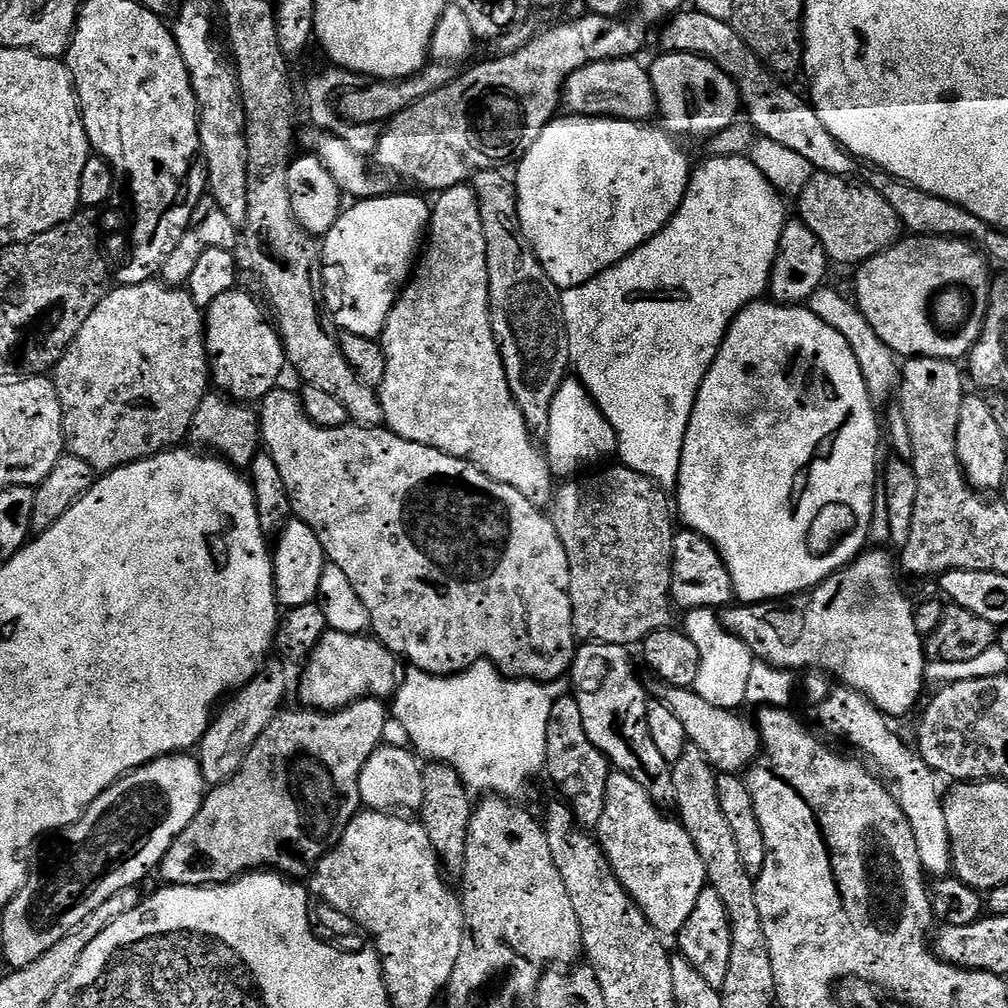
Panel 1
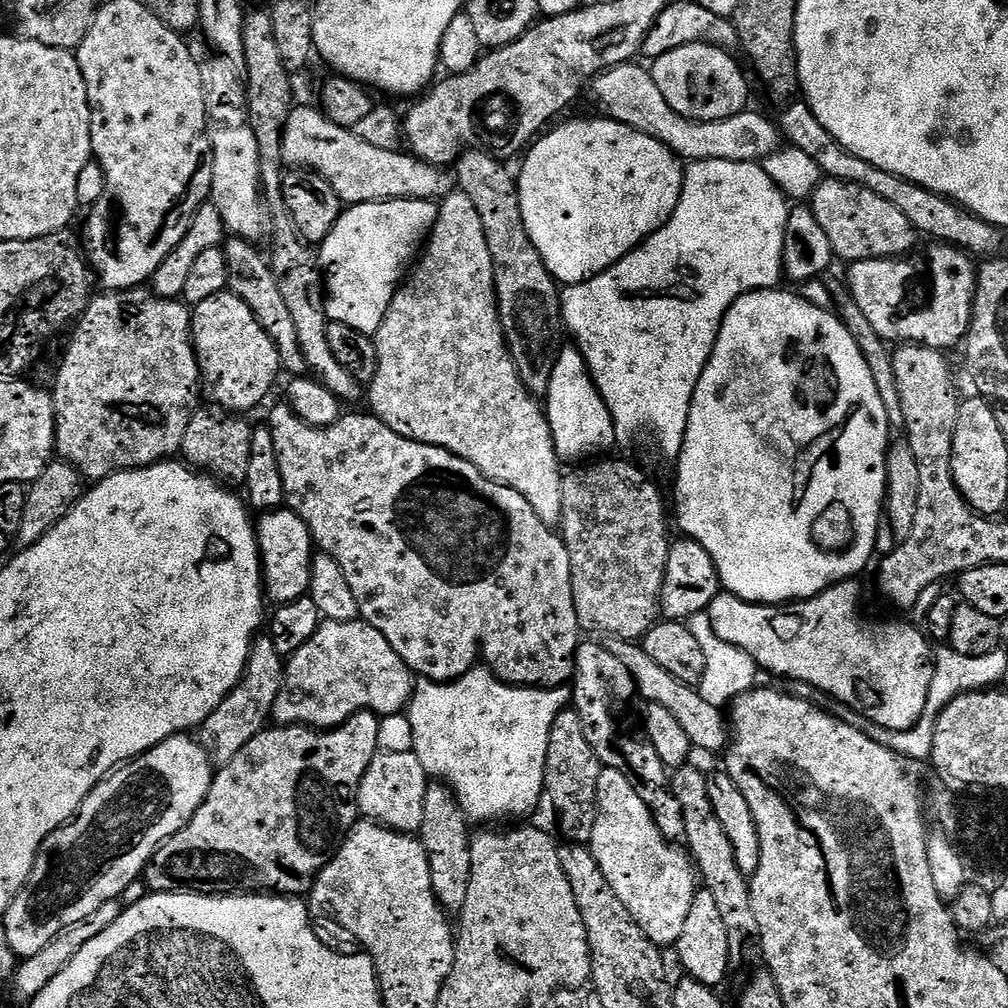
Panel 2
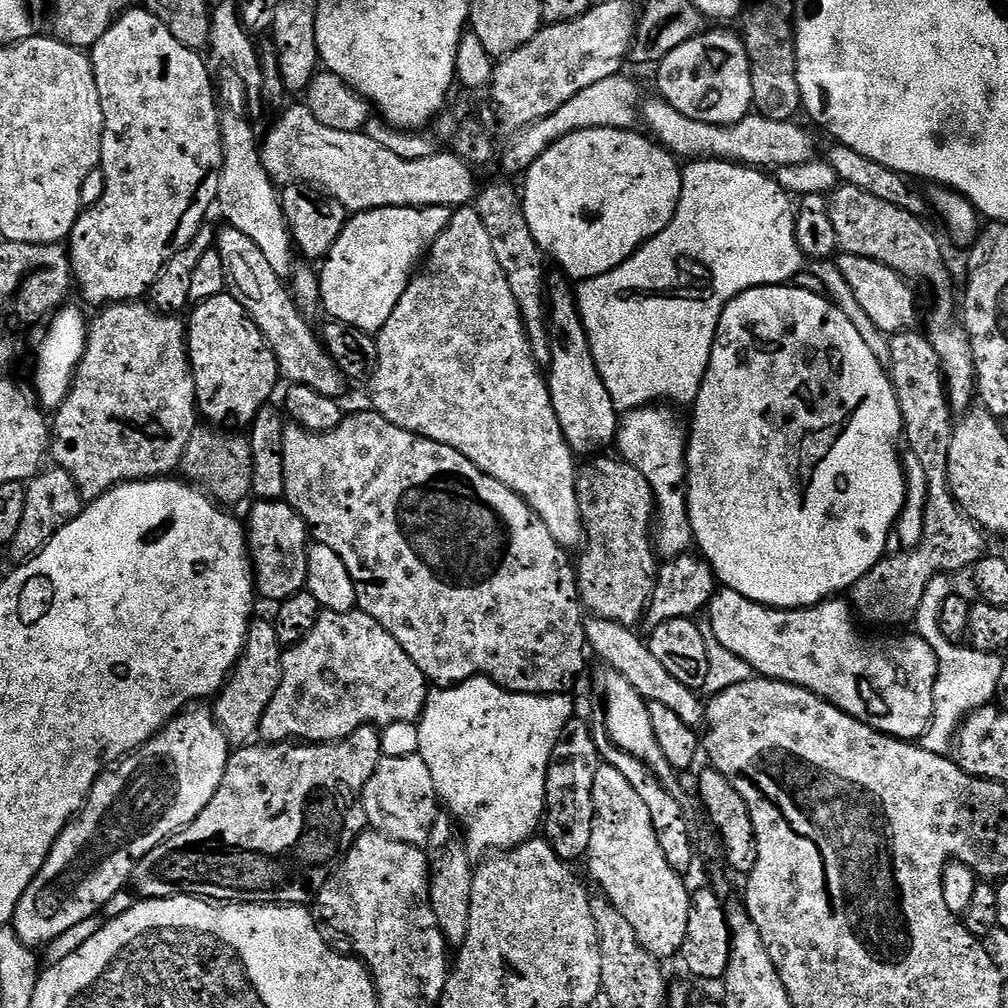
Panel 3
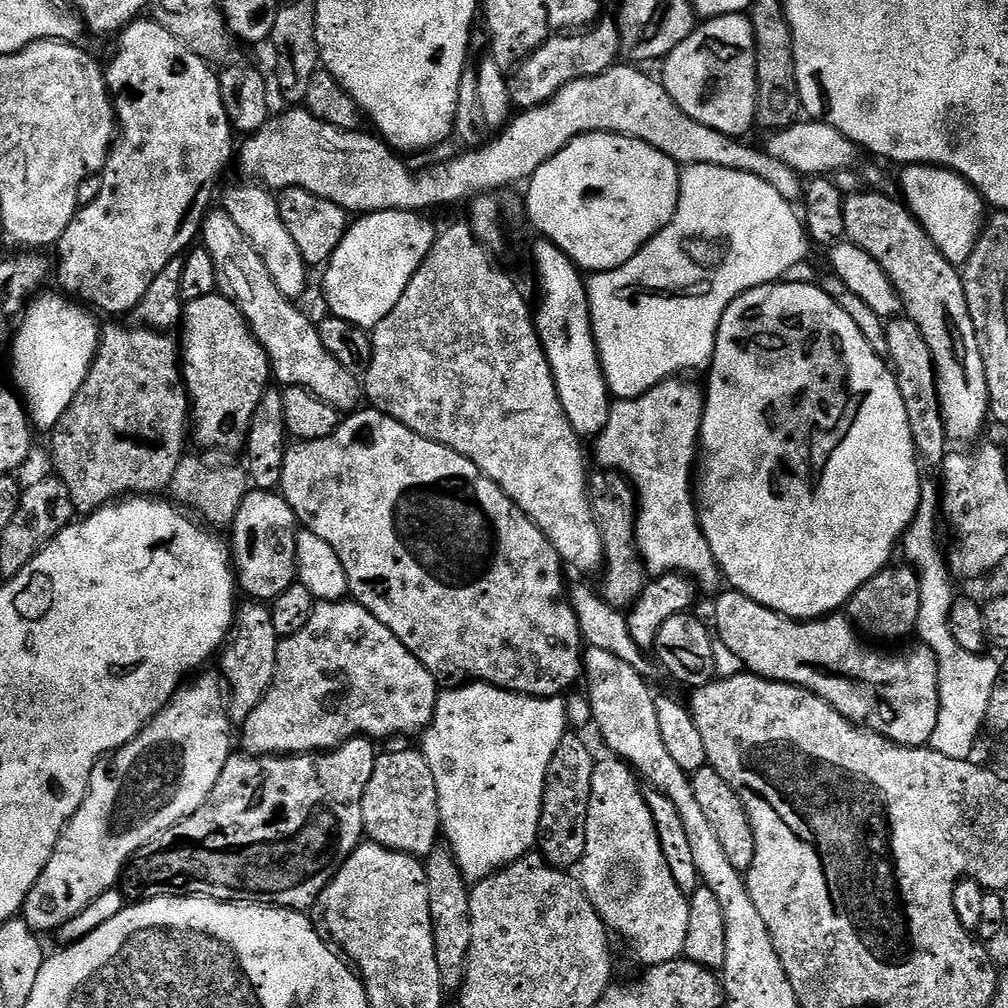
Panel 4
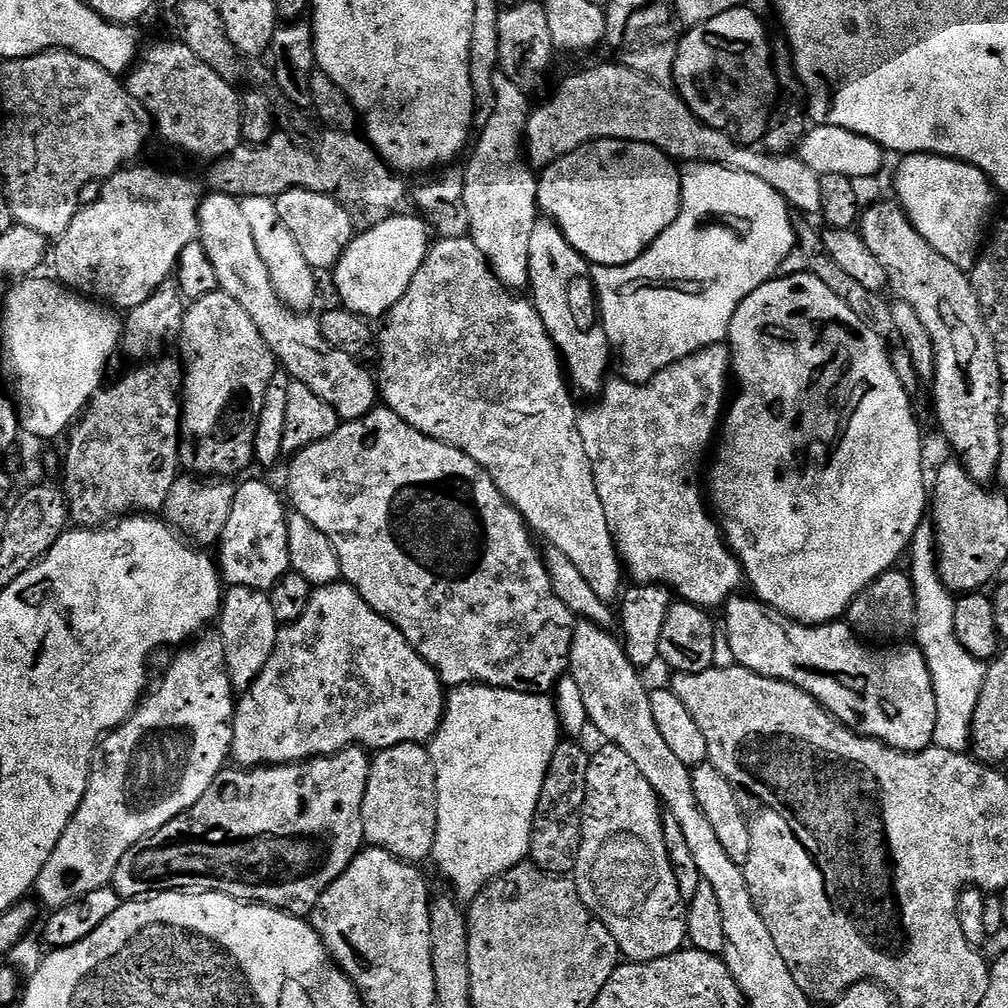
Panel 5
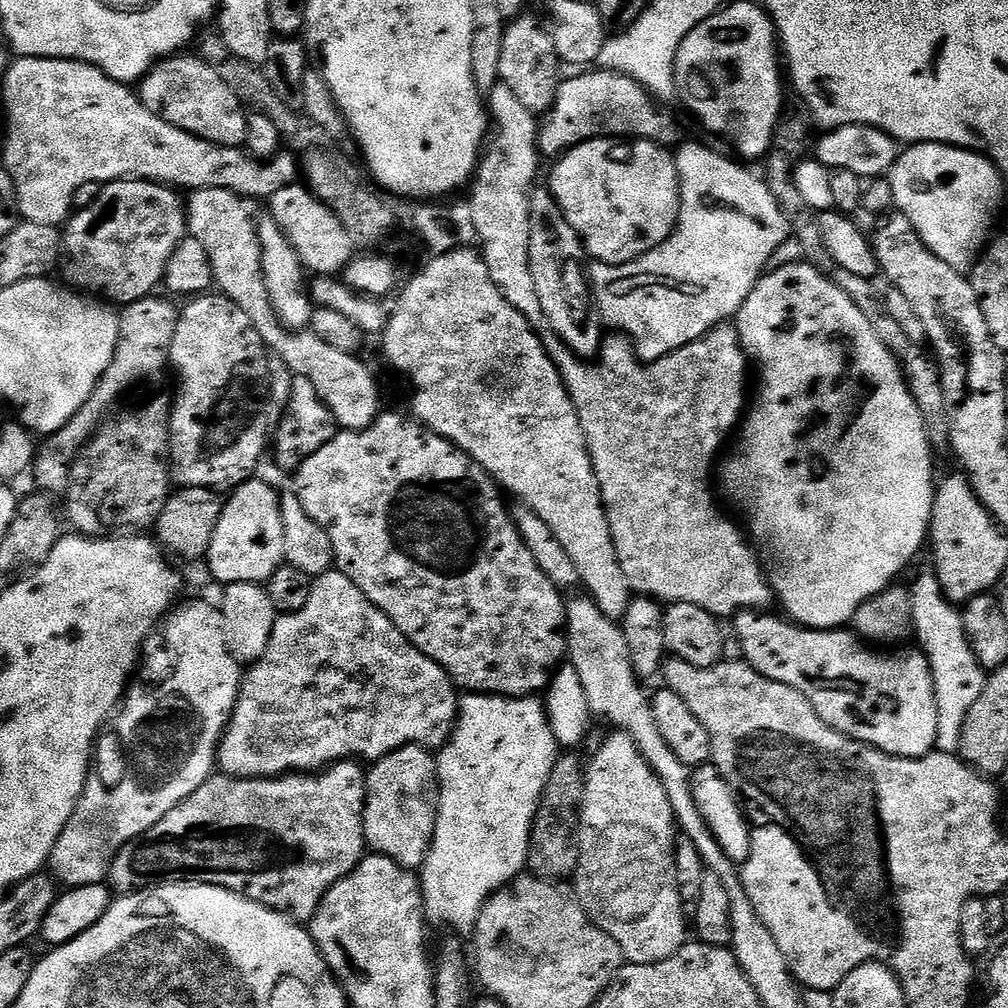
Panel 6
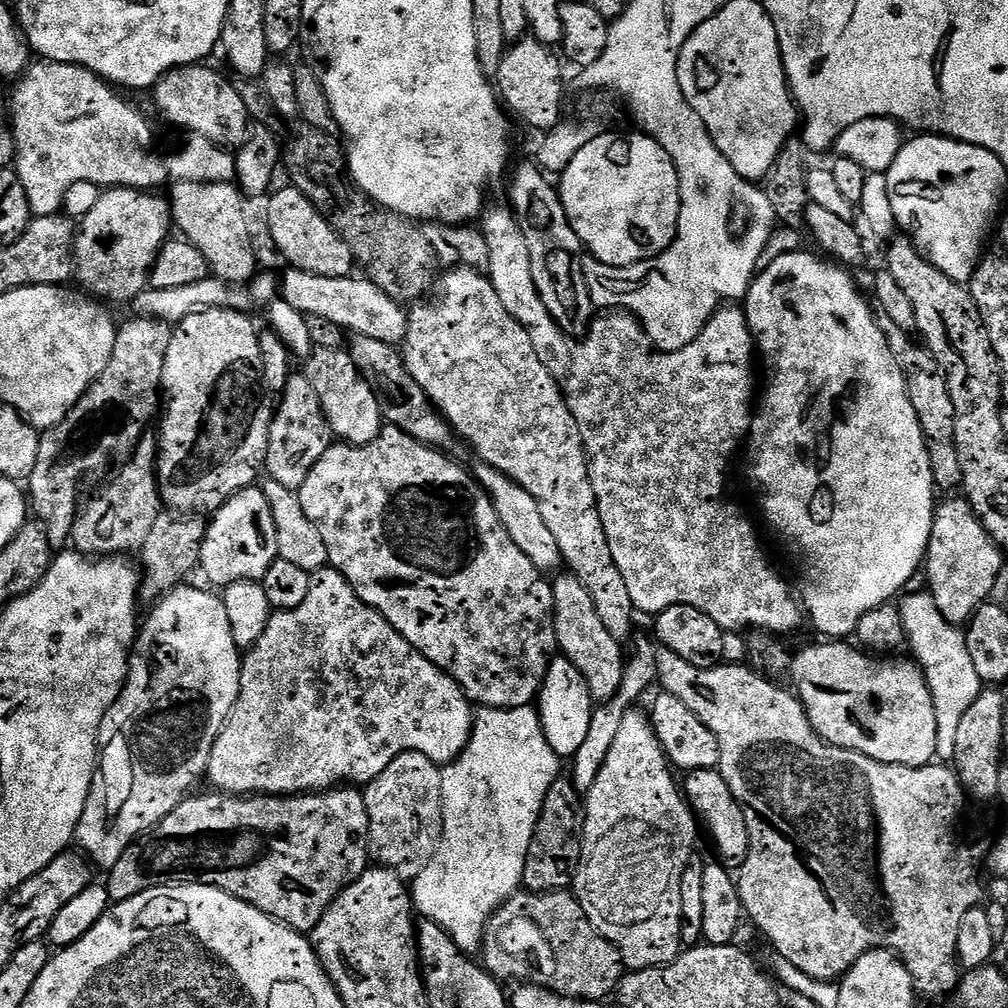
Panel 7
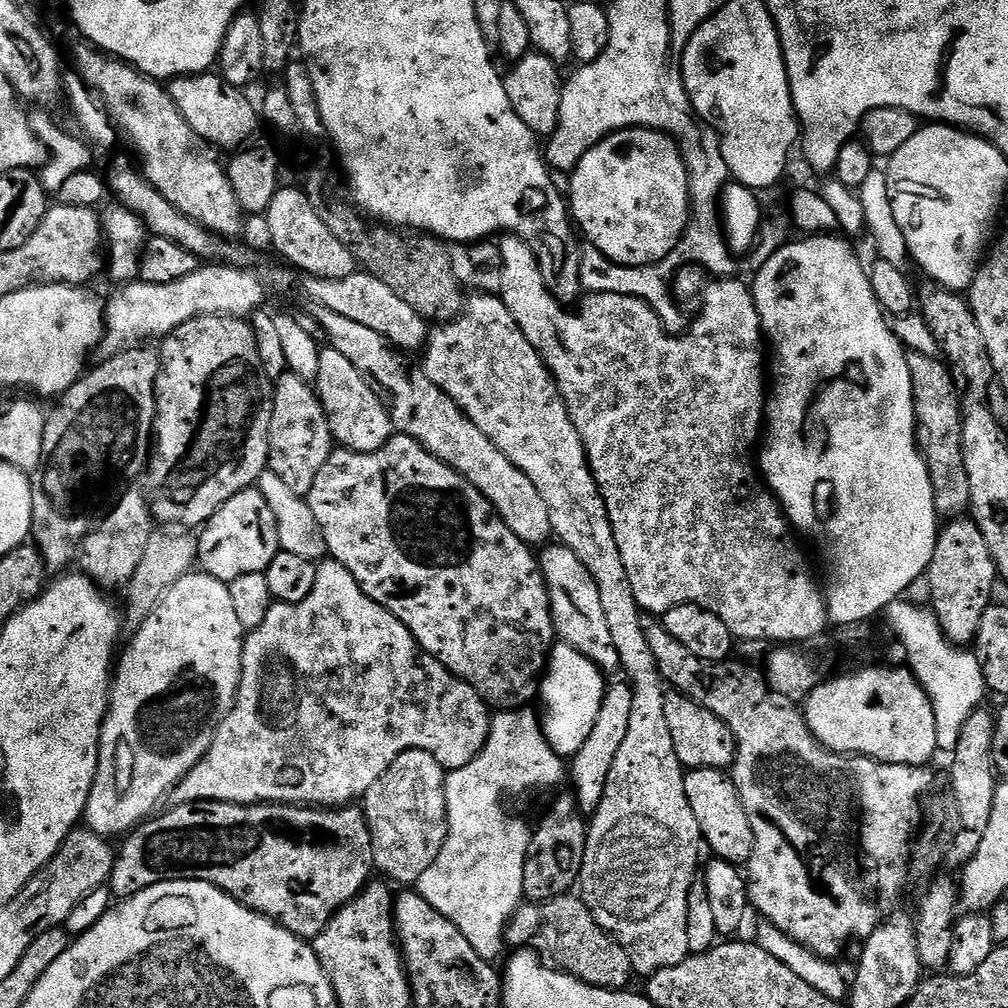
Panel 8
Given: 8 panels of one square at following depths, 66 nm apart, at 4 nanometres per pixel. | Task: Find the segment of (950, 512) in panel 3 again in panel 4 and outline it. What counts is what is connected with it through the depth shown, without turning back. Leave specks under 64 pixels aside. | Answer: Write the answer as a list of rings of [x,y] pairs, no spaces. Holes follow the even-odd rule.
[[[892,318],[887,324],[888,333],[884,336],[885,342],[888,343],[886,356],[895,371],[898,390],[902,390],[902,402],[906,402],[906,418],[910,418],[910,434],[916,444],[919,459],[939,465],[946,455],[950,441],[938,402],[936,363],[932,351],[930,346],[926,346],[926,338],[922,338],[922,330],[918,330],[913,320]],[[889,566],[878,574],[874,574],[874,578],[870,578],[870,582],[866,582],[848,599],[846,615],[865,637],[877,636],[880,640],[900,640],[903,636],[913,635],[916,632],[916,619],[918,618],[919,605],[920,577],[917,569],[912,566]]]

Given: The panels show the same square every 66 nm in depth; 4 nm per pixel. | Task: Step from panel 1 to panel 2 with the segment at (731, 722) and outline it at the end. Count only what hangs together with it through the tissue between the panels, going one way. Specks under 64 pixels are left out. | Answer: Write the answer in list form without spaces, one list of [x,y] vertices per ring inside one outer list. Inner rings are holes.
[[[613,639],[610,647],[615,657],[622,662],[622,666],[626,666],[626,670],[630,670],[636,683],[639,699],[642,698],[648,704],[657,704],[670,710],[670,714],[674,714],[674,718],[678,718],[679,724],[690,737],[693,749],[700,751],[701,748],[704,752],[717,752],[717,754],[723,753],[727,749],[730,739],[729,721],[721,709],[715,708],[702,698],[699,687],[686,682],[678,682],[678,678],[674,678],[674,674],[662,670],[662,666],[658,666],[658,662],[654,662],[654,658],[650,658],[650,654],[646,654],[646,650],[639,643]]]

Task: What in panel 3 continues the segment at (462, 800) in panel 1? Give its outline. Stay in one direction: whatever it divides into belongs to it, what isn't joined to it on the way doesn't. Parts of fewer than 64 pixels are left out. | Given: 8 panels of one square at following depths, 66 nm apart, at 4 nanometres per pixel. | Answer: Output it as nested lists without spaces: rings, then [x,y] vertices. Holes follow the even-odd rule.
[[[437,815],[434,826],[430,829],[426,851],[430,906],[434,910],[434,918],[444,935],[445,945],[462,945],[466,942],[466,930],[470,930],[470,890],[474,860],[464,843],[460,825],[451,815]]]

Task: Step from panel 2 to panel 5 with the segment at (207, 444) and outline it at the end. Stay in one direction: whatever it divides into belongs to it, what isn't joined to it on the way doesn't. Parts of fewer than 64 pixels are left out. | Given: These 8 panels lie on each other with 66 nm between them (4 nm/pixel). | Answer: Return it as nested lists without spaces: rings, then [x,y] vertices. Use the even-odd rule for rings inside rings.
[[[195,474],[177,476],[174,486],[170,486],[170,494],[166,494],[163,519],[201,549],[211,549],[211,544],[212,547],[219,545],[222,530],[226,530],[226,522],[230,522],[230,510],[234,510],[237,485],[232,483],[228,478],[205,478]]]

